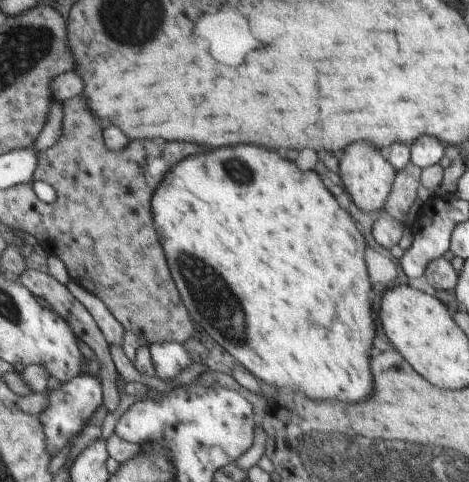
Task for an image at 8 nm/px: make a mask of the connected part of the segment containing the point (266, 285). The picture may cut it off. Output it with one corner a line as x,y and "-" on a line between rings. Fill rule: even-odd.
237,144
237,146
225,146
215,148
207,152
197,152
185,162
173,165
168,170
169,178
161,181
161,190
153,193
150,205
153,206
153,222
157,222
156,230
161,230
161,238
165,238
165,252
169,254
169,270
173,270
173,280
177,282
180,294
185,294
185,306
189,306
192,317
204,328
213,340
216,340
227,352
231,352
249,372
271,386
277,386
281,390
283,386
291,386
295,391
305,390
309,398
316,401
332,400
344,403
361,402
373,392
373,376
369,372
369,344
375,336
375,324
371,316
371,282
367,276
365,266
365,240
359,234
359,230
353,226
351,216
337,204
337,200
331,196
331,192
323,186
321,178
315,172
303,172
295,166
295,162
281,158
277,152
267,150
263,146
255,144
-
225,304
235,306
233,312
233,334
231,334
231,308
225,316

